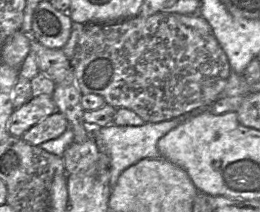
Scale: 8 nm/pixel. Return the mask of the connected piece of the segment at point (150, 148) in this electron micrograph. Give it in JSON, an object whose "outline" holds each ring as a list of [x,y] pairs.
{"outline":[[[203,106],[192,110],[189,113],[185,113],[179,117],[159,122],[145,122],[145,124],[140,126],[117,126],[115,124],[109,124],[104,127],[100,127],[96,124],[88,124],[85,122],[84,128],[94,138],[98,149],[100,146],[105,146],[110,155],[110,187],[113,188],[120,176],[120,174],[130,167],[131,165],[137,163],[141,159],[150,158],[158,159],[161,158],[160,153],[157,148],[157,143],[160,138],[166,135],[170,130],[174,129],[178,125],[182,124],[189,118],[199,115],[210,109],[211,106]]]}

